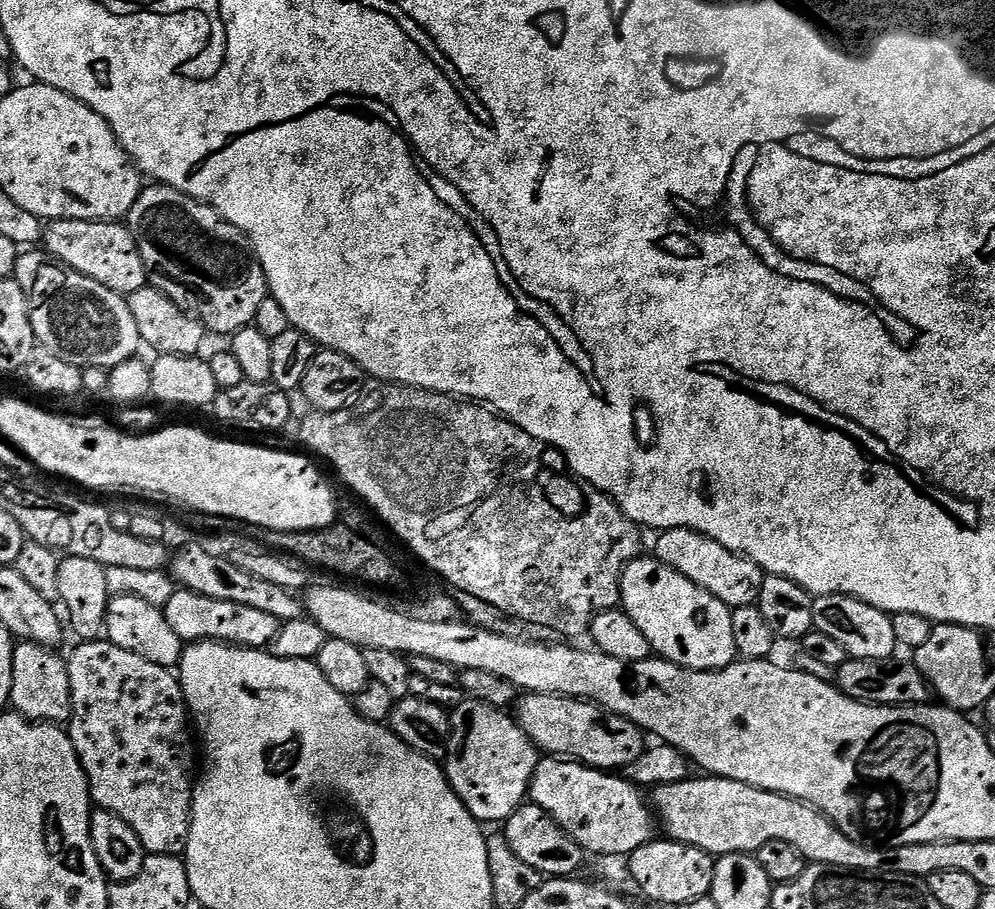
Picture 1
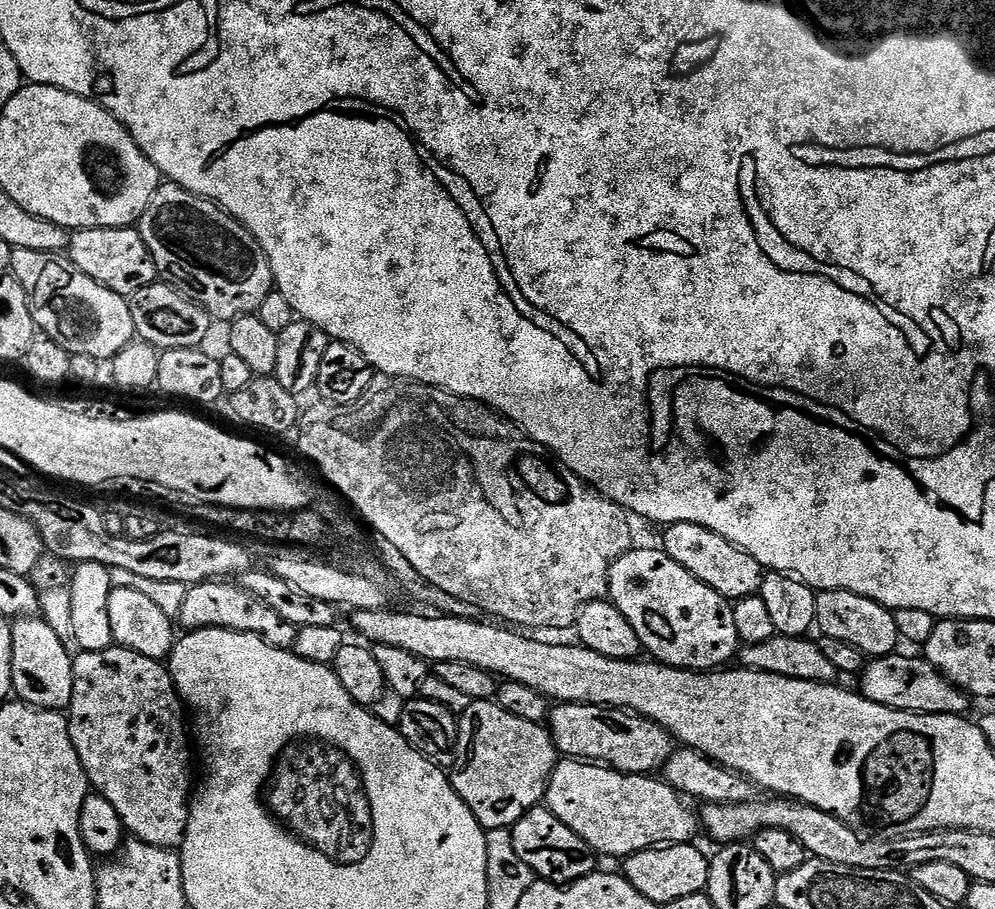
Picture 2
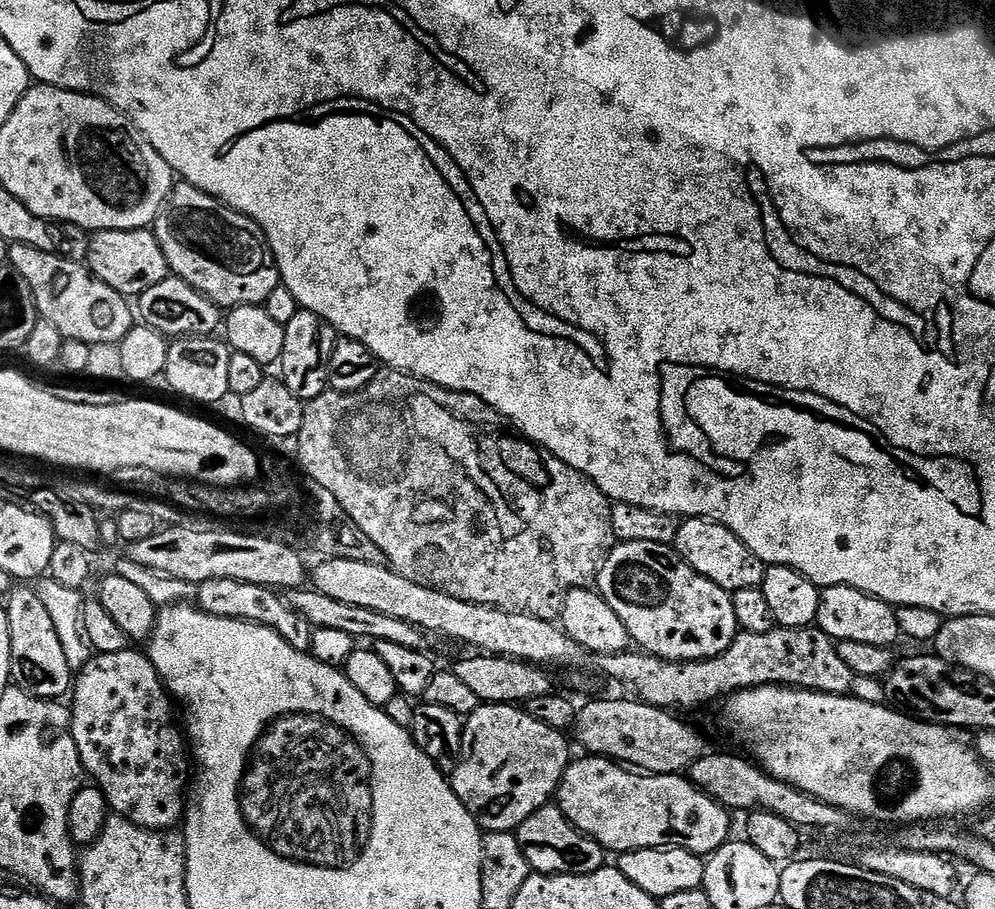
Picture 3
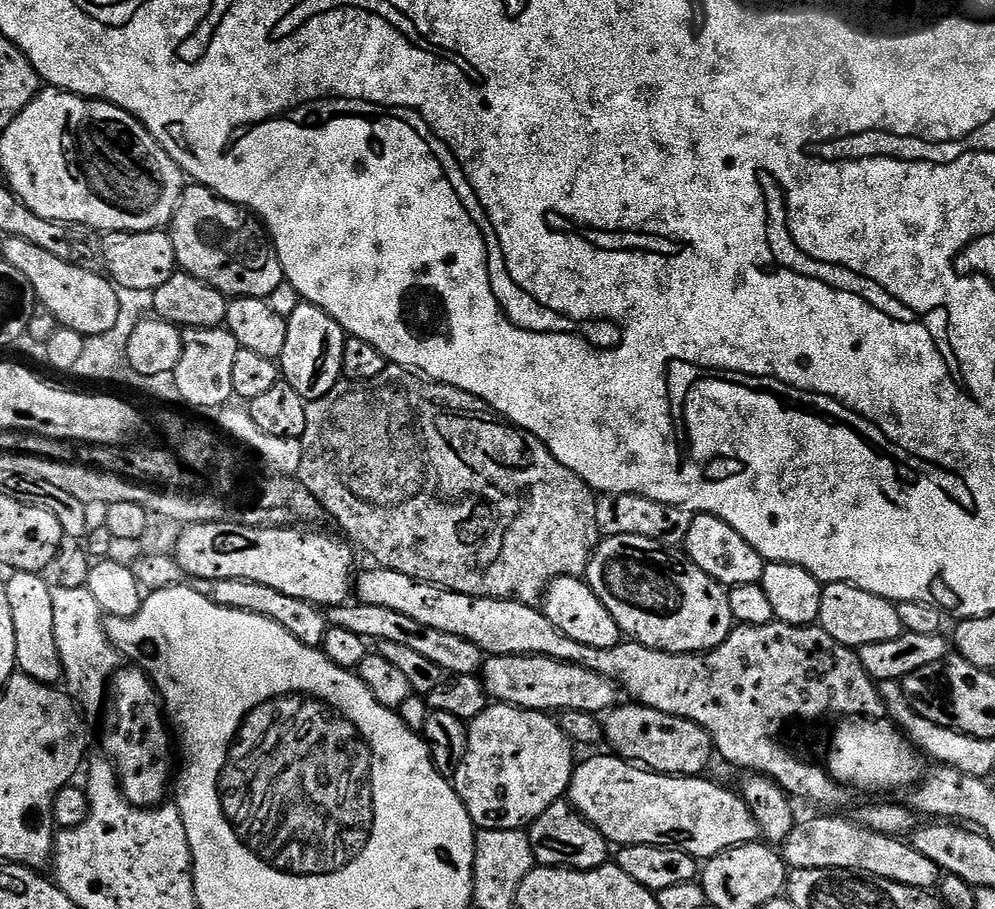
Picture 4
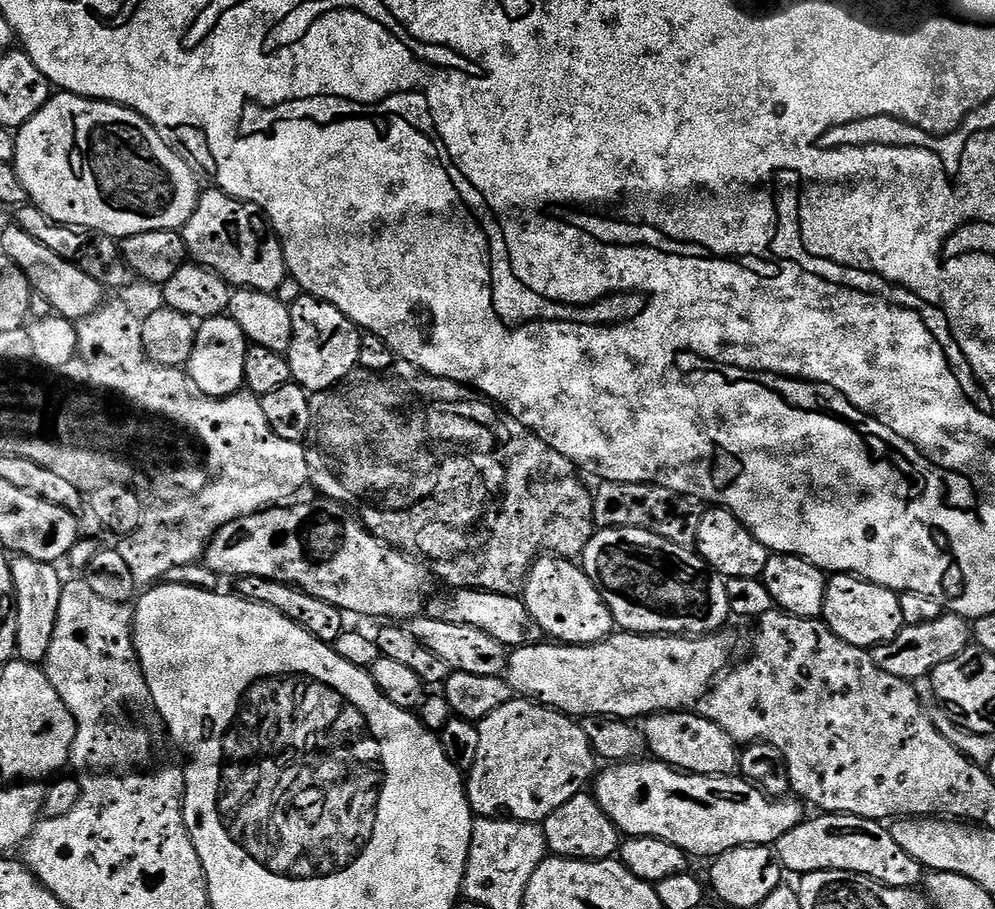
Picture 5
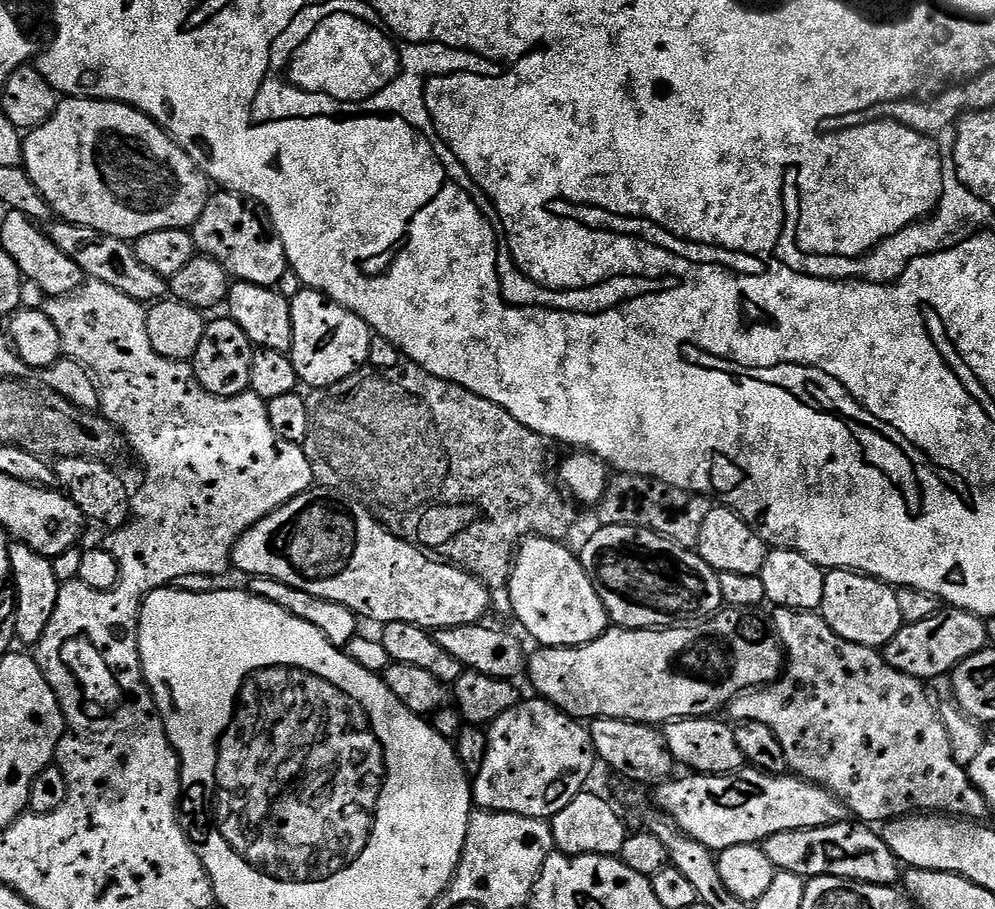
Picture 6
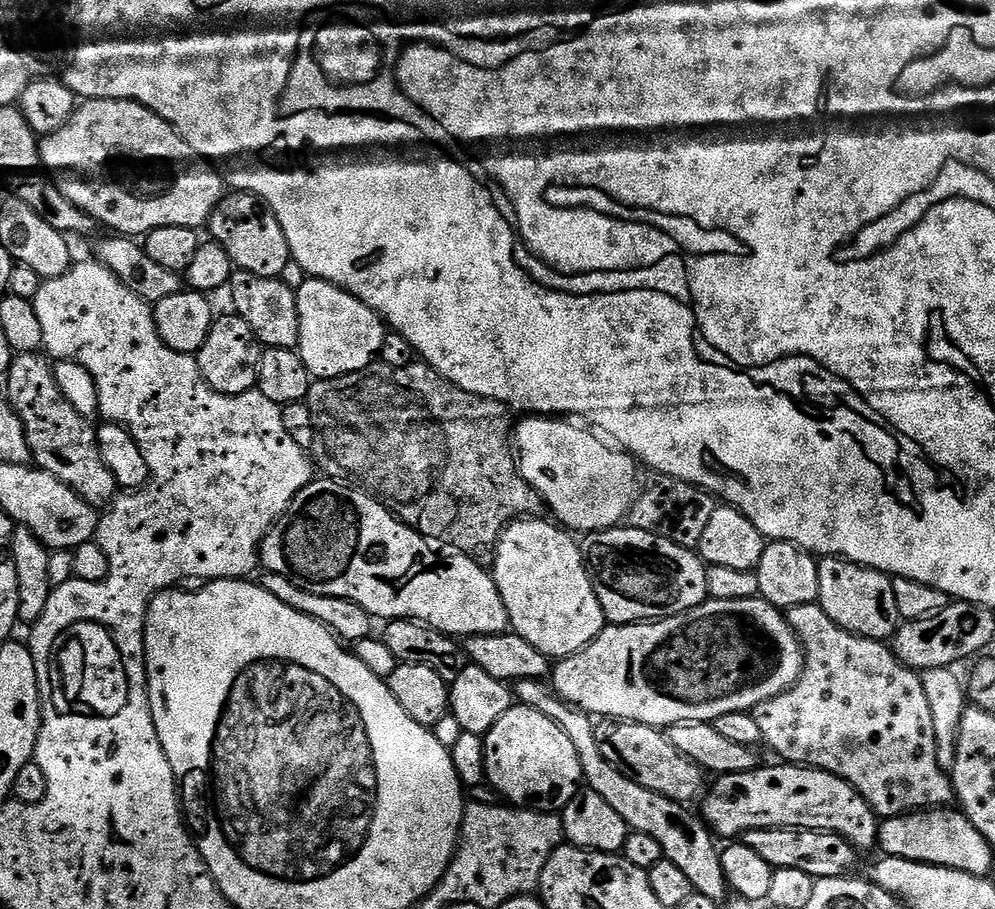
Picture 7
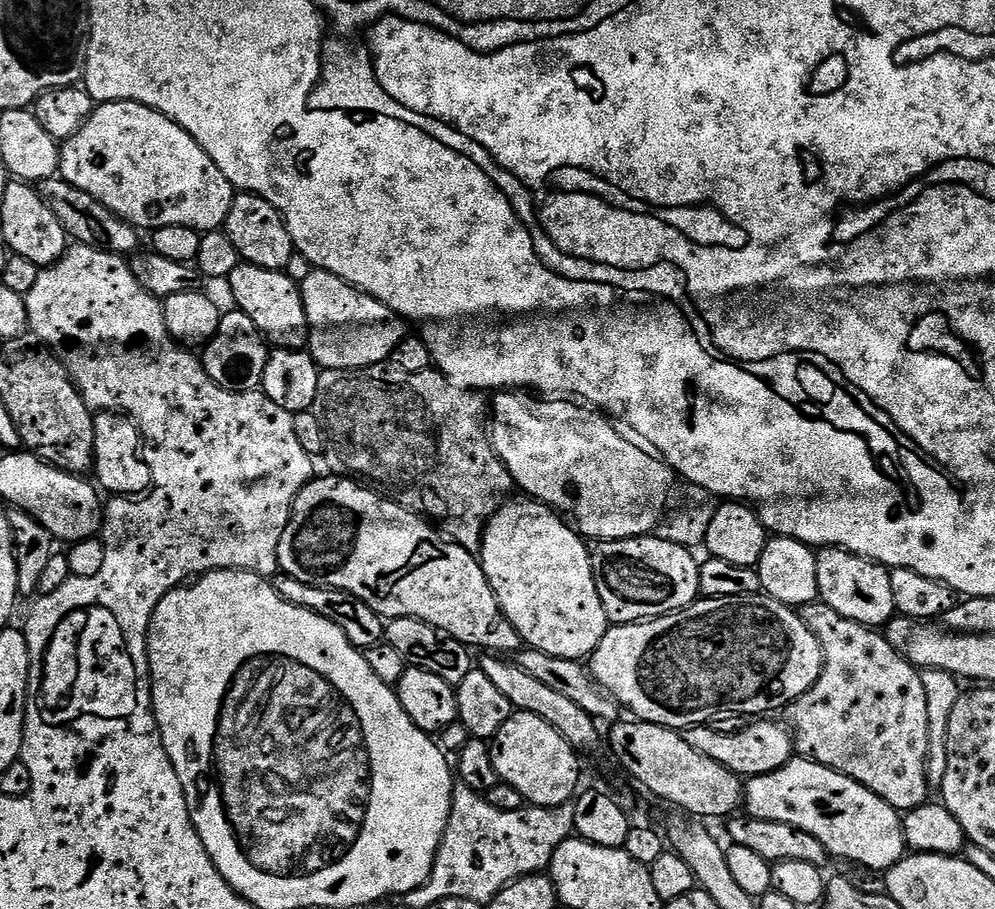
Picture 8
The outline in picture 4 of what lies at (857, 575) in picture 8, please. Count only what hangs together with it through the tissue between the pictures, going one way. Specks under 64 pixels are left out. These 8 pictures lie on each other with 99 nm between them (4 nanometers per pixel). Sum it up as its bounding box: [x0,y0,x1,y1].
[819,584,904,650]

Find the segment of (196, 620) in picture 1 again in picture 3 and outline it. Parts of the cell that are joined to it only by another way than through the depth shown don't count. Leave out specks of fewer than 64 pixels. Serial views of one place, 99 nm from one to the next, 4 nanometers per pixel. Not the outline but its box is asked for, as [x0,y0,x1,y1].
[195,578,312,653]

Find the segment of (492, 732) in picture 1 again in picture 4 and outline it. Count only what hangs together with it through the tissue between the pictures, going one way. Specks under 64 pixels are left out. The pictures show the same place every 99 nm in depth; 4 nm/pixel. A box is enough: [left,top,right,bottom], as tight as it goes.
[454,703,578,829]

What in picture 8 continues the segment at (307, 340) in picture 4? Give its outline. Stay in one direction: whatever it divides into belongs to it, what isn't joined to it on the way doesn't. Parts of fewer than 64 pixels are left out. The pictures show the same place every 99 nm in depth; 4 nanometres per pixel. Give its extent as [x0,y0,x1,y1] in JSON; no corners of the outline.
[299,270,406,372]

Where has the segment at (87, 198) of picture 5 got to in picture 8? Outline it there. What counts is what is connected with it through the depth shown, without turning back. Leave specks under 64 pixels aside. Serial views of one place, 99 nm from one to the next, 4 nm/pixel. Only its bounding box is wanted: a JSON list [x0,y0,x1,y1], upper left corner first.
[59,100,234,234]

